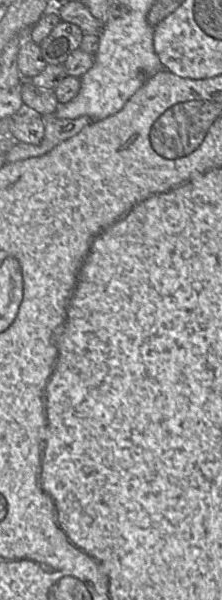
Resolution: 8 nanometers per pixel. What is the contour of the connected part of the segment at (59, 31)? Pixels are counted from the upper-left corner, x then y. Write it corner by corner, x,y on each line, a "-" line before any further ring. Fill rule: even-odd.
61,21
38,45
45,62
48,65
58,65
63,64
79,48
83,37
84,33
77,25

